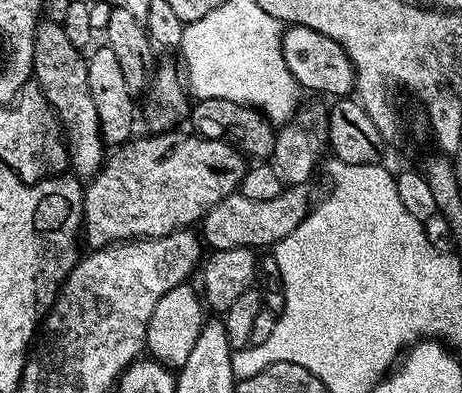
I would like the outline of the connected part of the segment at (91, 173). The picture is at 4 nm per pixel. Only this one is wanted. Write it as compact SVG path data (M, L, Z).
M41 20L34 35L34 63L32 72L35 84L40 86L46 99L52 104L56 118L60 120L65 142L68 146L68 164L71 172L80 179L95 177L106 160L104 136L100 133L98 110L90 97L86 83L88 62L85 54L70 39L59 21Z

